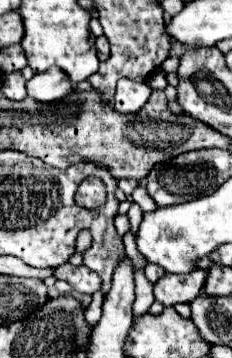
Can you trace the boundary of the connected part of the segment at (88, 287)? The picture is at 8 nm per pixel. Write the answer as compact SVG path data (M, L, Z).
M67 262L67 264L61 264L57 270L53 270L53 276L59 280L65 280L71 288L75 288L81 294L93 294L101 288L101 278L85 266L75 268Z

